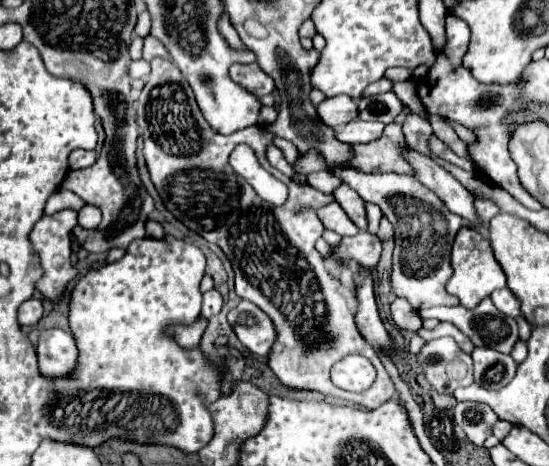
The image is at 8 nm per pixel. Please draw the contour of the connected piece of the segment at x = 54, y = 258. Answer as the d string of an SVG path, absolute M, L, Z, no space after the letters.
M61 209L53 215L45 215L37 221L37 225L33 227L29 239L33 243L33 247L37 249L37 255L39 255L39 263L45 271L43 279L37 283L37 289L47 297L51 299L53 303L57 303L63 295L63 291L67 289L69 281L75 279L77 271L75 267L71 265L71 231L73 227L77 225L78 212L73 209Z

